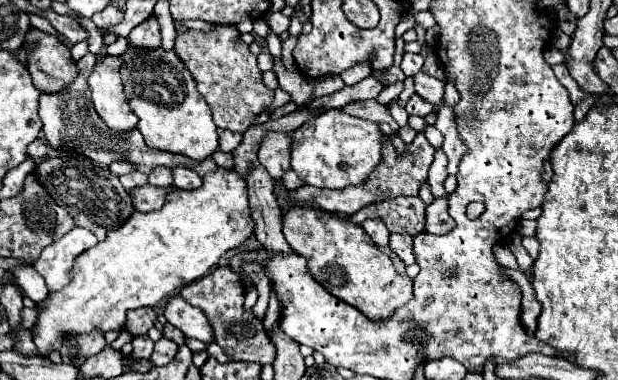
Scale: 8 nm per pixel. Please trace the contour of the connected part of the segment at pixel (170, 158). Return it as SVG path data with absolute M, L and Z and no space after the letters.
M86 53L76 63L80 67L80 73L78 73L78 79L74 79L70 83L70 87L66 87L60 93L44 93L40 97L40 119L44 123L42 131L44 131L44 137L52 149L62 149L62 145L64 145L64 149L80 153L80 155L88 157L90 161L96 161L98 165L104 165L104 167L110 165L112 161L130 161L136 167L136 171L142 171L146 175L158 165L164 165L170 169L188 167L188 169L194 169L200 177L216 171L216 163L210 157L206 161L194 161L194 159L188 159L184 155L174 155L174 153L150 149L150 147L146 147L138 129L118 133L118 131L112 131L110 127L106 127L106 123L96 115L92 101L90 101L88 75L92 73L94 63L96 63L96 55Z

